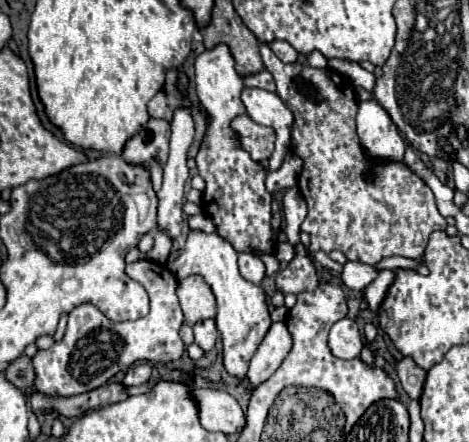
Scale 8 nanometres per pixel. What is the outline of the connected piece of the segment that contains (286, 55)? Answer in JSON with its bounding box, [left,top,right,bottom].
[269,41,297,63]

